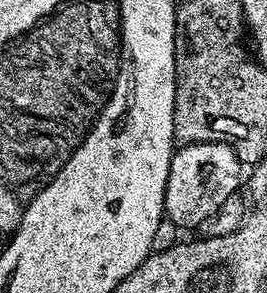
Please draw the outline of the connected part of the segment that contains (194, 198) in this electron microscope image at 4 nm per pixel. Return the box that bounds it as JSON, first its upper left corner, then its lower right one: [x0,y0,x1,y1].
[165,142,244,228]

